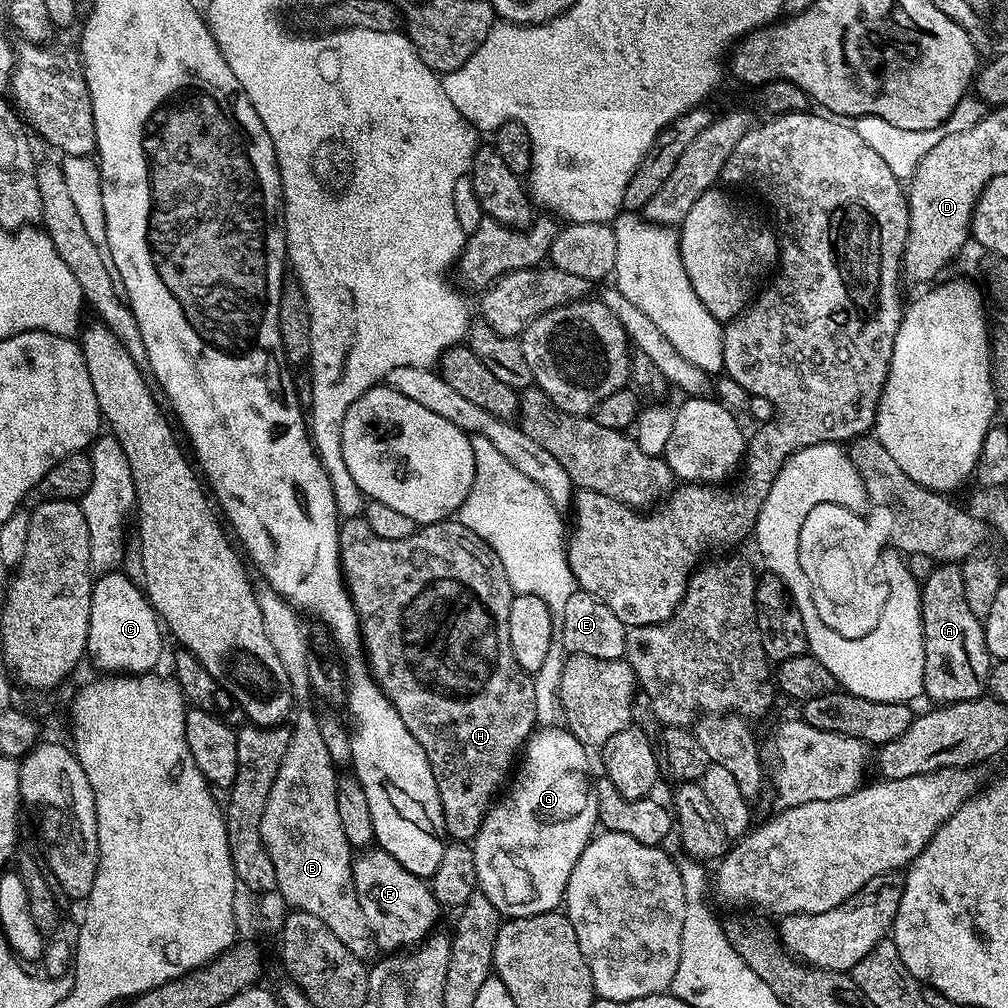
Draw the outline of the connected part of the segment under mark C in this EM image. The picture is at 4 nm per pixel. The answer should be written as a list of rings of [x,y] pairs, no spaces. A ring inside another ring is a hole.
[[[113,570],[95,577],[90,598],[90,630],[88,631],[87,655],[92,656],[92,664],[104,674],[148,674],[160,660],[164,652],[162,621],[141,588],[134,586],[123,571]]]

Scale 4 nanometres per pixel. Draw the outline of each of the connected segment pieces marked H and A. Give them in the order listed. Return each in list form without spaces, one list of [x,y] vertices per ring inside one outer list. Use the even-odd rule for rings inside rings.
[[[360,514],[350,517],[348,521],[345,519],[340,525],[340,570],[344,573],[348,594],[352,598],[352,604],[356,608],[356,616],[360,620],[360,634],[366,657],[366,667],[377,686],[394,706],[394,710],[398,710],[402,722],[406,722],[406,730],[410,730],[410,734],[414,734],[418,746],[422,746],[430,770],[434,774],[438,798],[442,802],[444,830],[447,839],[449,841],[475,841],[478,830],[482,826],[489,808],[494,803],[494,797],[501,791],[505,781],[509,779],[522,749],[527,745],[529,736],[532,735],[538,724],[536,695],[534,694],[536,681],[529,673],[520,669],[514,658],[514,650],[510,650],[510,602],[514,593],[506,578],[506,570],[500,559],[494,554],[492,547],[482,538],[478,538],[478,534],[474,534],[474,530],[462,526],[459,519],[449,518],[417,527],[416,532],[410,534],[410,538],[378,538],[378,534],[374,534],[374,530],[370,530],[370,526],[366,526],[364,517]]]
[[[940,562],[920,587],[920,618],[924,652],[924,696],[937,705],[977,700],[985,695],[993,657],[988,655],[984,625],[966,606],[962,570],[956,562]]]

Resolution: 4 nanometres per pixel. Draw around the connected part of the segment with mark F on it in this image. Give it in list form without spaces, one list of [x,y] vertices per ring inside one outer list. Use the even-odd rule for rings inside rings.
[[[379,846],[361,851],[352,862],[358,906],[362,906],[362,914],[366,914],[377,949],[384,954],[396,954],[419,945],[437,927],[436,919],[442,915],[429,881],[419,880],[404,866]]]

